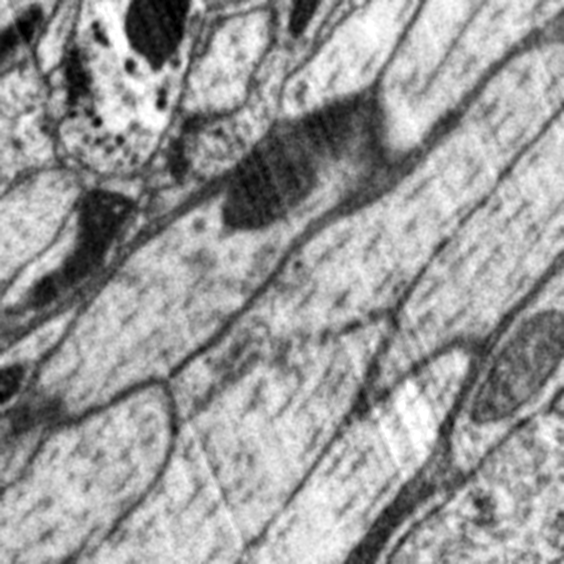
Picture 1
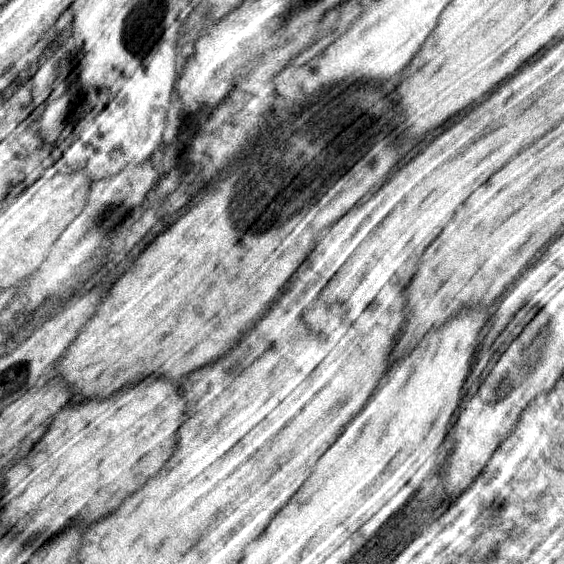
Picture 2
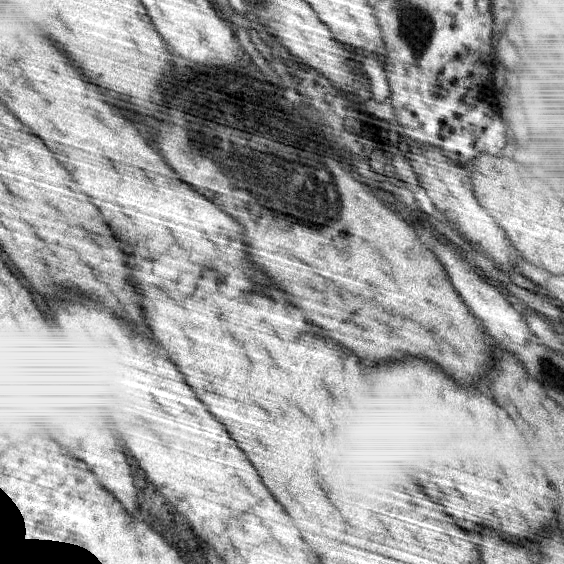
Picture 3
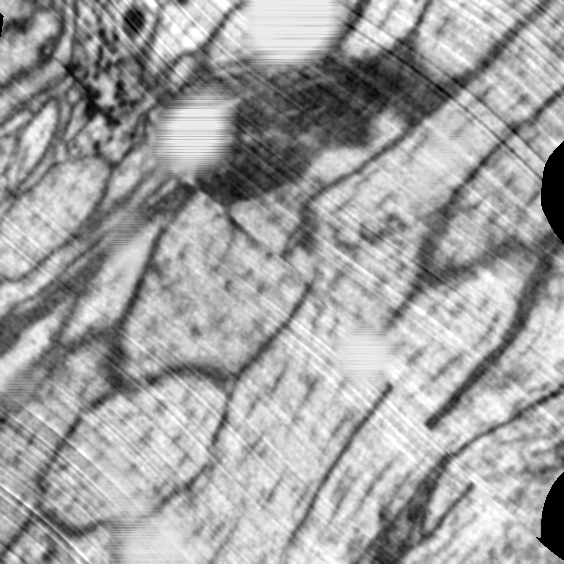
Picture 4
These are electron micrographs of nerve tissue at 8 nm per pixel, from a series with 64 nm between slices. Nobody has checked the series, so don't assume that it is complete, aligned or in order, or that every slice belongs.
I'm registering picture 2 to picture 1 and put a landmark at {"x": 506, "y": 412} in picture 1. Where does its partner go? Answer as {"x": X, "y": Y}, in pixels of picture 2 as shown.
{"x": 510, "y": 393}

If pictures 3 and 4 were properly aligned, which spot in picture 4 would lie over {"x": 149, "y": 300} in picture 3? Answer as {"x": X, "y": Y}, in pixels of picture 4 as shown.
{"x": 395, "y": 281}

